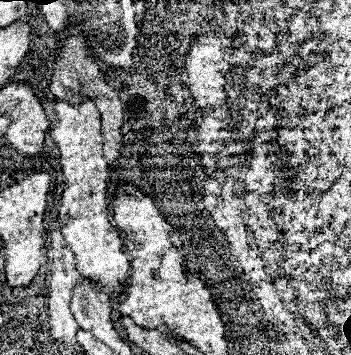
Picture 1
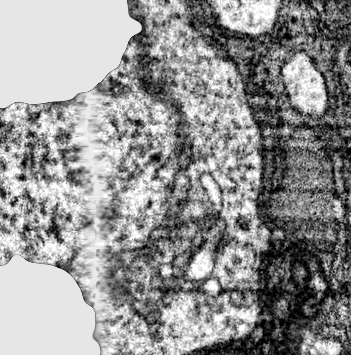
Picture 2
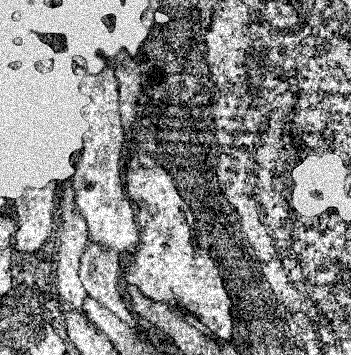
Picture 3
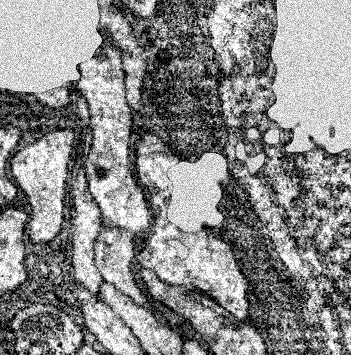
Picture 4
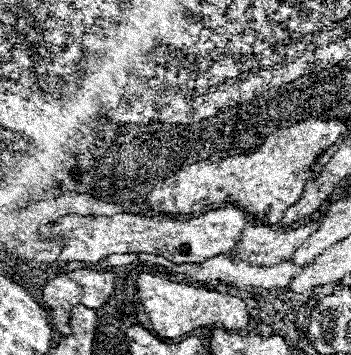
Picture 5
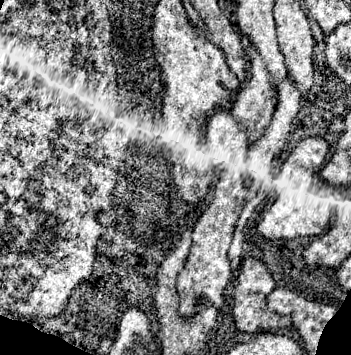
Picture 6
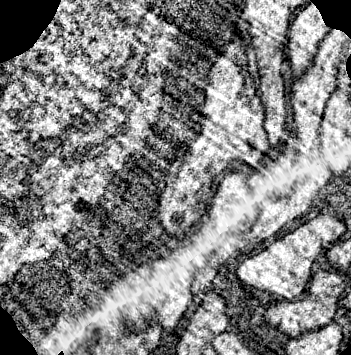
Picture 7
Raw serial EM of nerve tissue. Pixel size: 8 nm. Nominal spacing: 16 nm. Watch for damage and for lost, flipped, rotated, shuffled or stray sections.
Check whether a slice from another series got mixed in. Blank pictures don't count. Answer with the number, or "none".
2

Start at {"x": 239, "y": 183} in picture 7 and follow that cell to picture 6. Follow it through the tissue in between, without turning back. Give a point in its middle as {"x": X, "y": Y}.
{"x": 206, "y": 272}

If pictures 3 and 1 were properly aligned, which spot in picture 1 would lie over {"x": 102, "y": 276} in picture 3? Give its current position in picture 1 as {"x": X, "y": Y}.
{"x": 94, "y": 307}

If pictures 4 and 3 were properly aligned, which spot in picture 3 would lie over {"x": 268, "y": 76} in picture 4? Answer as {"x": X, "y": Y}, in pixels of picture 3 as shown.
{"x": 261, "y": 97}

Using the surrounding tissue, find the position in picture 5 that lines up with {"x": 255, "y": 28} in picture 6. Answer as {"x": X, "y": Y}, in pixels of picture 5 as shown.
{"x": 332, "y": 221}

